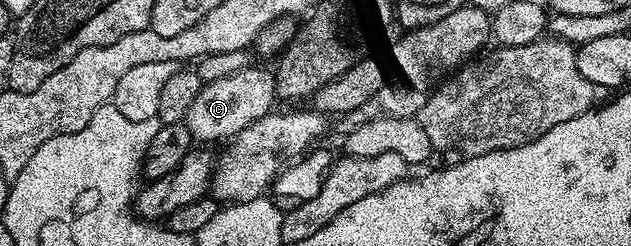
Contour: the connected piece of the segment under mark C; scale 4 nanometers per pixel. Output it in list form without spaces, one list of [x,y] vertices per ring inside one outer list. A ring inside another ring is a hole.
[[[249,66],[242,72],[235,72],[228,77],[216,78],[216,82],[203,84],[200,95],[192,102],[184,123],[195,141],[223,140],[226,142],[236,134],[240,134],[244,126],[252,126],[252,122],[268,115],[275,107],[277,95],[273,71],[269,67],[266,69]]]

